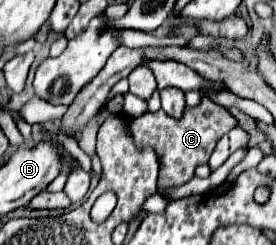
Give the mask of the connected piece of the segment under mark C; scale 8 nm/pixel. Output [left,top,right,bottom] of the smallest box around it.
[126,97,236,187]

